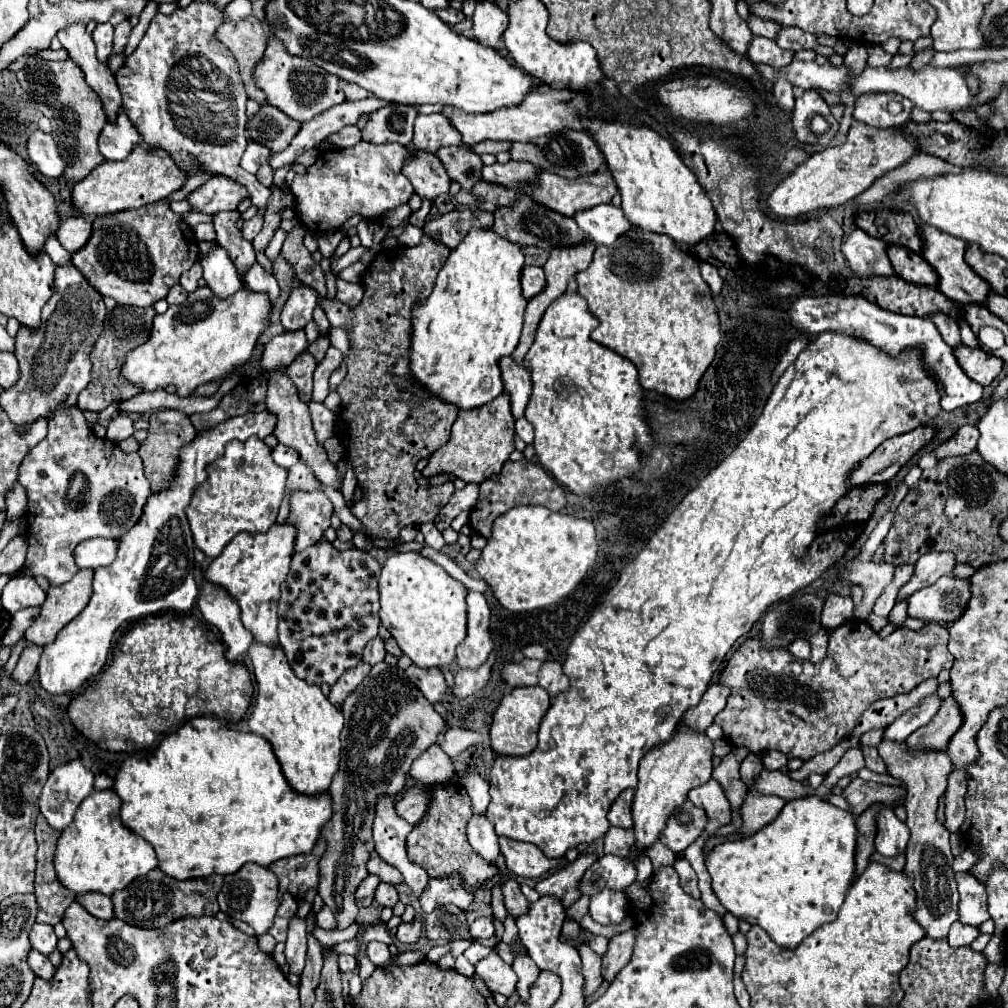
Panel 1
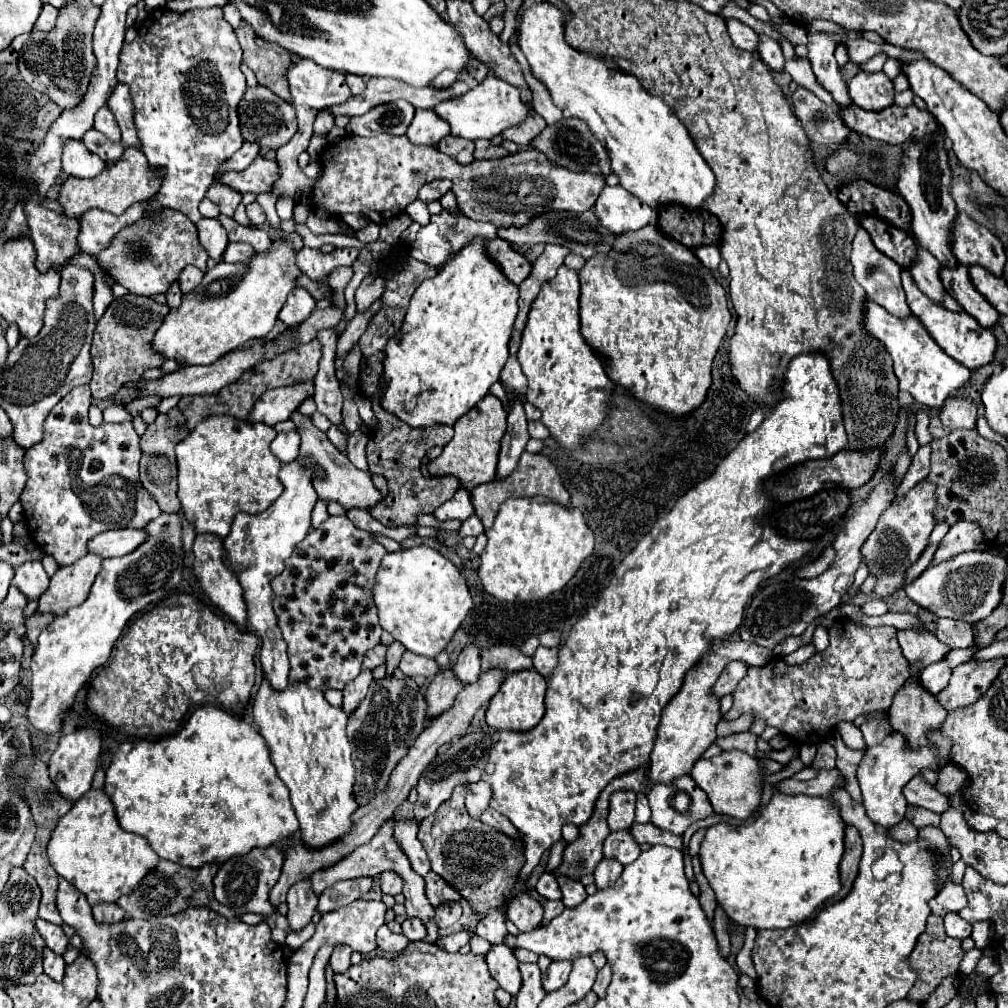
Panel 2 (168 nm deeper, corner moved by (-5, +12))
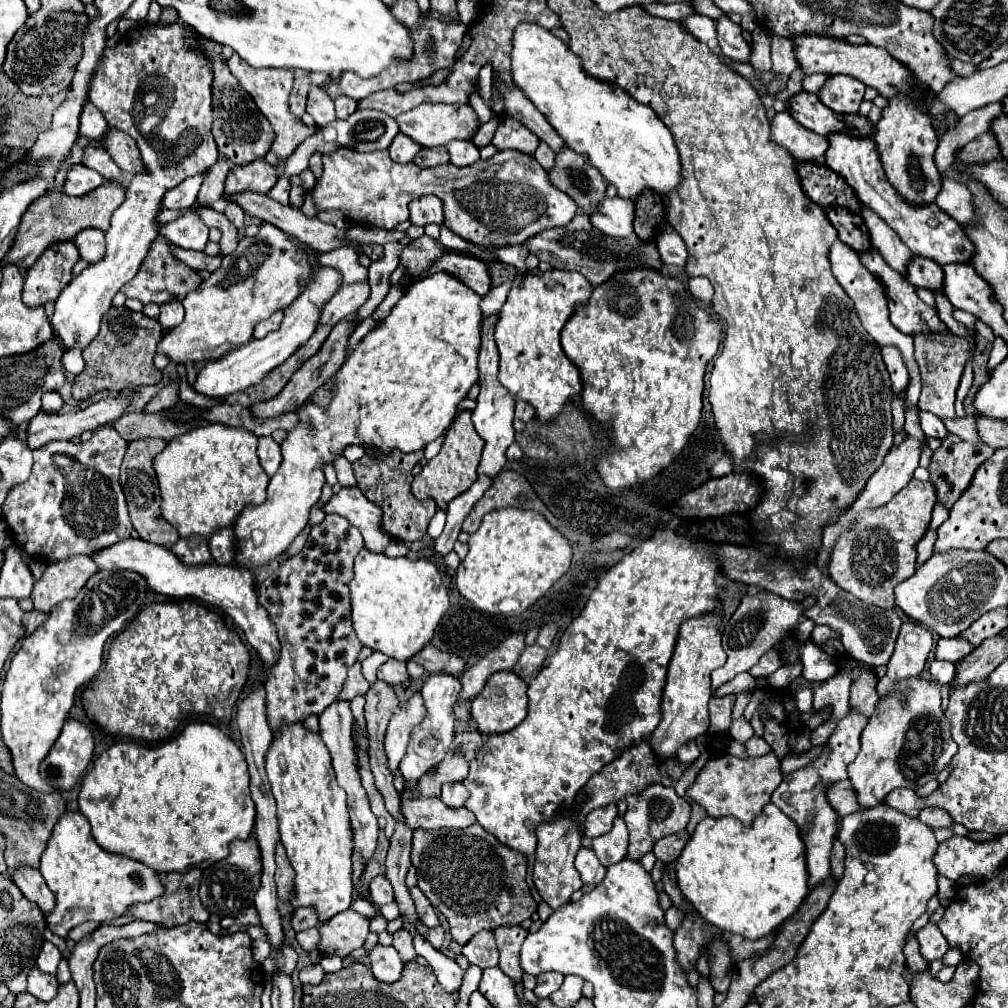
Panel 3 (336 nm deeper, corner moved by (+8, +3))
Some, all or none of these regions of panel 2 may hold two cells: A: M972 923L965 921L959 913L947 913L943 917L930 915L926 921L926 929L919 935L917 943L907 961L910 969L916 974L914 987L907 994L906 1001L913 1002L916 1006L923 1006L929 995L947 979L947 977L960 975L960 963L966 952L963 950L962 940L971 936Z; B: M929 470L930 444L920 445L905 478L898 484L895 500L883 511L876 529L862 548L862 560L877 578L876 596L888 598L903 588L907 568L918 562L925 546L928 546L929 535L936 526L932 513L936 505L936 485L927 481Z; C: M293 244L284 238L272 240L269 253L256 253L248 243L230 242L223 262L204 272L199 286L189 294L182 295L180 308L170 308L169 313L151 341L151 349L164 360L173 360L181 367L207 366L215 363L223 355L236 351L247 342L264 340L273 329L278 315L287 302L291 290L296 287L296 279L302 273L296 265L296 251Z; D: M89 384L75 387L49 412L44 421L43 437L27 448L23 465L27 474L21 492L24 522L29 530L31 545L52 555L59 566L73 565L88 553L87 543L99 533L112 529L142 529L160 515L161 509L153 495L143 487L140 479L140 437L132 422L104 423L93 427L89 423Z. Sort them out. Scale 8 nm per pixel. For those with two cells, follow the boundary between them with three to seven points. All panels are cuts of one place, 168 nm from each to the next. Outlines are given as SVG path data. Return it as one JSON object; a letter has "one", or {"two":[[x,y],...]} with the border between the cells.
{"A":{"two":[[944,918],[944,930],[951,936],[962,939]]},"B":{"two":[[925,478],[919,480],[901,498],[895,499]]},"C":{"two":[[256,253],[247,262],[223,262]]},"D":"one"}

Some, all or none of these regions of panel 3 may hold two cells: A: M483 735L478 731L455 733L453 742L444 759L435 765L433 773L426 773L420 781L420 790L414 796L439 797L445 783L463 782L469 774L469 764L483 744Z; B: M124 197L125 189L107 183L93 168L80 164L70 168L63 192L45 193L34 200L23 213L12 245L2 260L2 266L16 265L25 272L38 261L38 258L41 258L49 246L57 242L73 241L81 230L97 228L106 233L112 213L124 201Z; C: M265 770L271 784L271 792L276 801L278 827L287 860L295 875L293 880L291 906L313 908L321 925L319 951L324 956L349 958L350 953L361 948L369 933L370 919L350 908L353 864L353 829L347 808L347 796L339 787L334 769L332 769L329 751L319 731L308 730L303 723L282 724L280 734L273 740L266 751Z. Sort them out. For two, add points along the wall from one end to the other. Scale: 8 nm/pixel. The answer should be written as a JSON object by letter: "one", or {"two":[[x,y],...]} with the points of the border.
{"A":"one","B":{"two":[[106,182],[83,195],[68,195],[63,192]]},"C":{"two":[[349,908],[336,913],[321,923]]}}

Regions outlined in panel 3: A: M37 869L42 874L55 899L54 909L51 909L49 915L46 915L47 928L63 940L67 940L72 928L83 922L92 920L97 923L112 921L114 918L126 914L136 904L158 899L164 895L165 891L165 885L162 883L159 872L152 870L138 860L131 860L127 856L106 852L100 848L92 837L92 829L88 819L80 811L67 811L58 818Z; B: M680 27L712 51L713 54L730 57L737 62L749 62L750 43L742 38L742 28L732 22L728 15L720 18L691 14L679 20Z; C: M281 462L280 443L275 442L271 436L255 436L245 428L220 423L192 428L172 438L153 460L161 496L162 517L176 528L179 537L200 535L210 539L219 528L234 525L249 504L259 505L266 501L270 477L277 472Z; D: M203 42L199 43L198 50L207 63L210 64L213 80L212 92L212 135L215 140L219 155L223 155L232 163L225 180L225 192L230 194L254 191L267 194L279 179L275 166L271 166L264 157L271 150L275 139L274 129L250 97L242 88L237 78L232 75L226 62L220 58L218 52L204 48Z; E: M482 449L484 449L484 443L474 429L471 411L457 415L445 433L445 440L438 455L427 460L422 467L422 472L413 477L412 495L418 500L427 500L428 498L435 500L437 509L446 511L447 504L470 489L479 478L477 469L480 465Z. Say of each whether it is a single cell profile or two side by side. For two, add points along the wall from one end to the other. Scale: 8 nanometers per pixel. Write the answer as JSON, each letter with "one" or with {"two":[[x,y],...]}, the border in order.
{"A":"one","B":{"two":[[715,19],[714,30],[721,54]]},"C":{"two":[[259,437],[256,444],[256,453],[261,468],[269,477]]},"D":{"two":[[263,157],[256,157],[248,163],[232,164]]},"E":"one"}

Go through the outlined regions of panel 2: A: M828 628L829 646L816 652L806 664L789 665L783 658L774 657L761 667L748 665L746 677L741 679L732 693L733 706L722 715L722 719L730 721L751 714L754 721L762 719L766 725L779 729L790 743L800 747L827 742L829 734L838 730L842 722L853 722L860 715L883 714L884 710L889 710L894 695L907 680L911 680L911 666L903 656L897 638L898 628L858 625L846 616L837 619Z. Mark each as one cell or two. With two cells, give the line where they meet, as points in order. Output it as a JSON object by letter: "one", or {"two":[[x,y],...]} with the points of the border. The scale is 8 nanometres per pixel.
{"A":"one"}

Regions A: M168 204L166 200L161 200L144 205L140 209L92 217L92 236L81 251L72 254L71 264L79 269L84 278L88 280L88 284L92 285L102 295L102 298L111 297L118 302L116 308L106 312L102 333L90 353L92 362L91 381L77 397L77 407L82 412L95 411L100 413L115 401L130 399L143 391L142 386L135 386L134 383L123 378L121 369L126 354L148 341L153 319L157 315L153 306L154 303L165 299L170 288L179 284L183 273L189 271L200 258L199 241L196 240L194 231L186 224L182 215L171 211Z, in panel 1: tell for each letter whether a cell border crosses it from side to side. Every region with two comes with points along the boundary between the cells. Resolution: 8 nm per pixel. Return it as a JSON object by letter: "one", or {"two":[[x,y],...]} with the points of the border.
{"A":{"two":[[118,304],[141,307],[152,306]]}}

